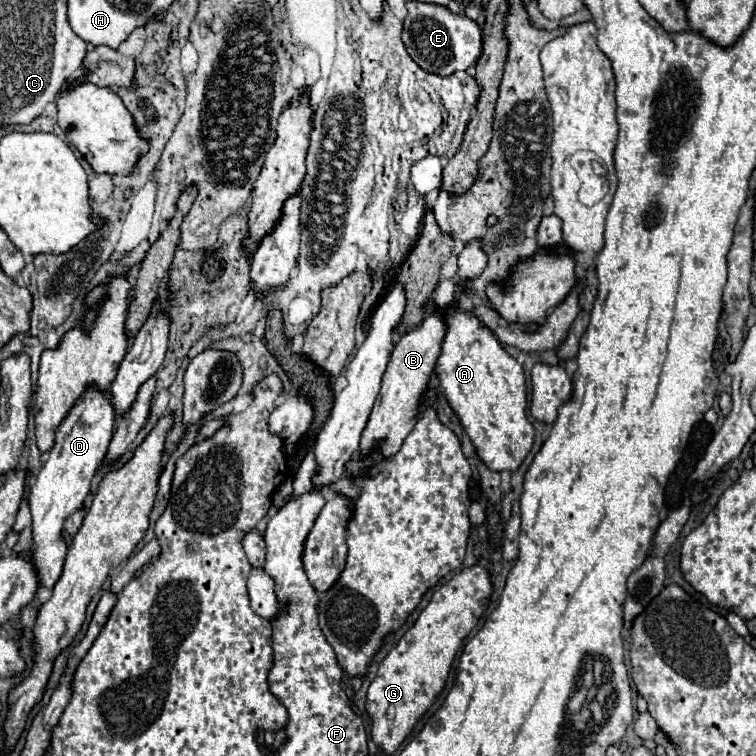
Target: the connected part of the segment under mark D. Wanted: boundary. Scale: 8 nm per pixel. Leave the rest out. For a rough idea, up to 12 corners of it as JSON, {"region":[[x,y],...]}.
{"region":[[90,388],[56,432],[30,488],[38,582],[54,588],[64,520],[84,504],[114,432]]}

